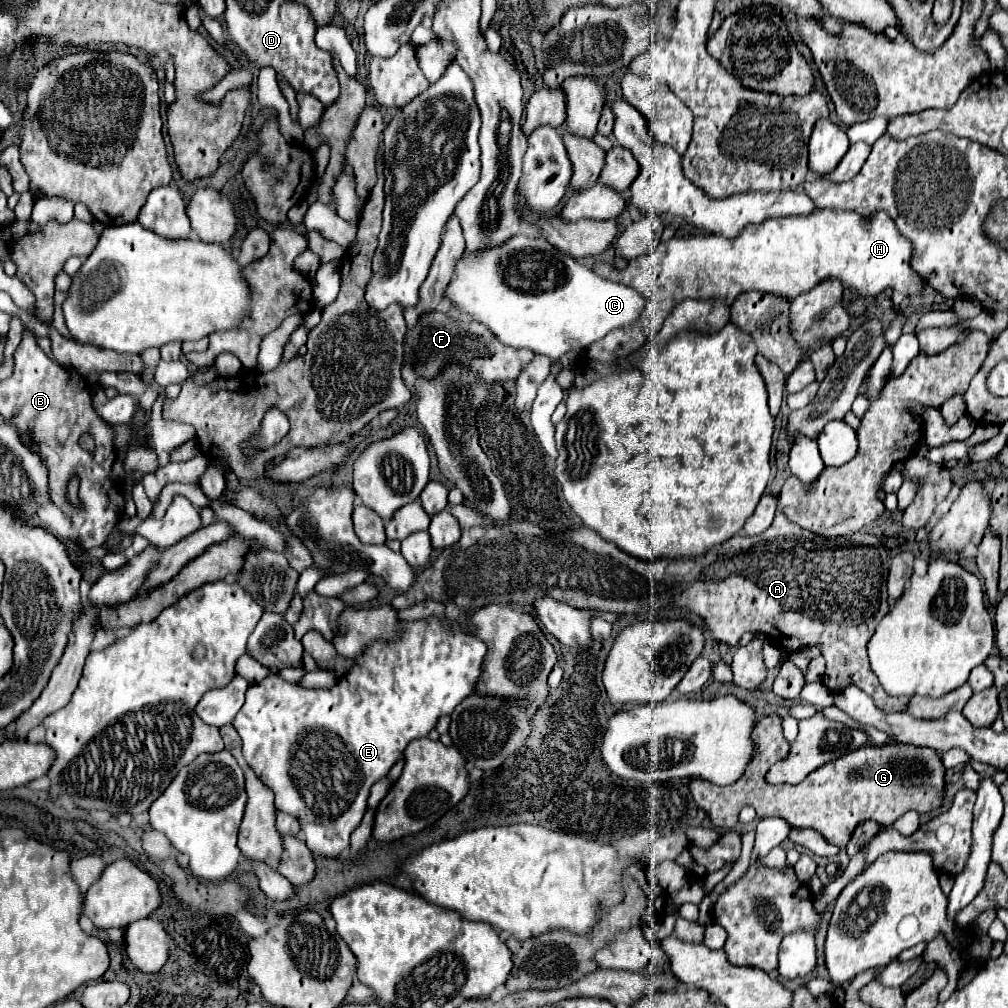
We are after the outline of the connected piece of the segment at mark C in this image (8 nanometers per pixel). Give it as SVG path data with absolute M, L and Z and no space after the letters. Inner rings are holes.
M527 235L509 239L501 249L485 249L485 253L463 255L457 261L455 277L451 279L445 295L461 313L487 325L505 345L545 353L555 361L569 349L585 347L587 337L591 345L613 329L633 325L645 309L645 299L635 289L599 277L591 269L579 265L573 257L557 251L545 237ZM525 249L539 253L539 263L535 265L545 267L545 291L525 293L509 287L505 281L501 259Z

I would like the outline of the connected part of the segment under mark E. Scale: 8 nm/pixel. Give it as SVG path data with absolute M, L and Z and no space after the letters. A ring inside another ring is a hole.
M427 619L427 621L415 621L415 623L401 623L403 635L399 641L391 641L391 643L375 643L371 649L367 649L361 657L357 657L355 661L359 663L357 669L353 669L351 673L343 675L339 679L339 683L333 689L301 689L295 683L287 683L277 675L267 677L265 681L251 685L247 689L247 699L245 705L241 707L241 711L237 713L237 717L233 719L233 727L237 729L241 741L243 741L243 757L249 763L249 767L255 771L255 775L275 793L275 807L277 811L289 813L293 817L297 817L301 831L303 831L303 839L307 843L307 847L313 853L319 853L327 859L335 859L339 857L343 851L349 849L349 837L355 831L355 827L359 827L363 815L365 815L365 807L367 807L367 799L369 799L369 789L373 787L373 783L377 783L383 775L389 773L389 769L395 765L395 761L399 759L399 755L403 753L403 749L417 737L427 737L427 733L435 727L437 719L441 715L449 715L467 695L473 693L473 683L477 681L479 673L481 673L481 661L485 657L485 643L477 637L471 637L467 633L461 631L447 631L445 627L441 627L439 619Z

